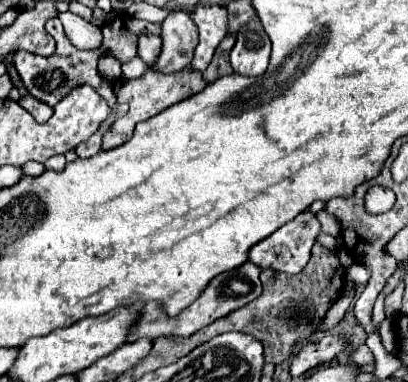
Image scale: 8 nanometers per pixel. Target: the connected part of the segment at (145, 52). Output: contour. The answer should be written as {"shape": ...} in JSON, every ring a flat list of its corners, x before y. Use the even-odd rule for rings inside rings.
{"shape":[[146,33,146,35,140,37,140,41,138,41,138,55,148,67,152,67,152,61,156,61,156,57,160,55,160,45,162,45,162,41,156,35]]}

